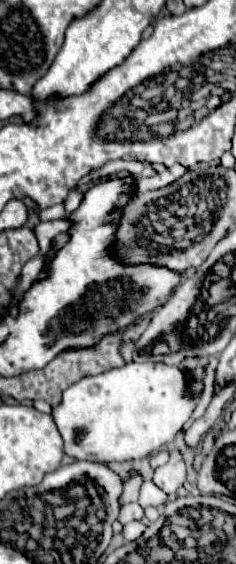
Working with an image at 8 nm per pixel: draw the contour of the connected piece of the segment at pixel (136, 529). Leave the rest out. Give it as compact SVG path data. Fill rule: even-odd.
M133 521L129 525L123 527L123 535L125 535L125 541L135 541L139 539L143 533L143 523L141 521Z

